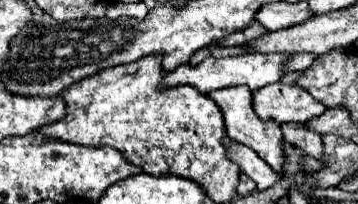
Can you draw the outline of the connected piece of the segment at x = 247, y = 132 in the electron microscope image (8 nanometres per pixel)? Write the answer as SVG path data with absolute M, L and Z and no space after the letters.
M237 86L237 88L225 88L225 90L213 90L207 94L217 102L217 106L223 112L225 118L225 128L227 136L235 142L241 142L249 148L253 148L269 166L275 166L281 174L283 166L283 152L281 152L281 128L275 120L263 120L255 114L253 110L253 94L247 90L247 86Z

